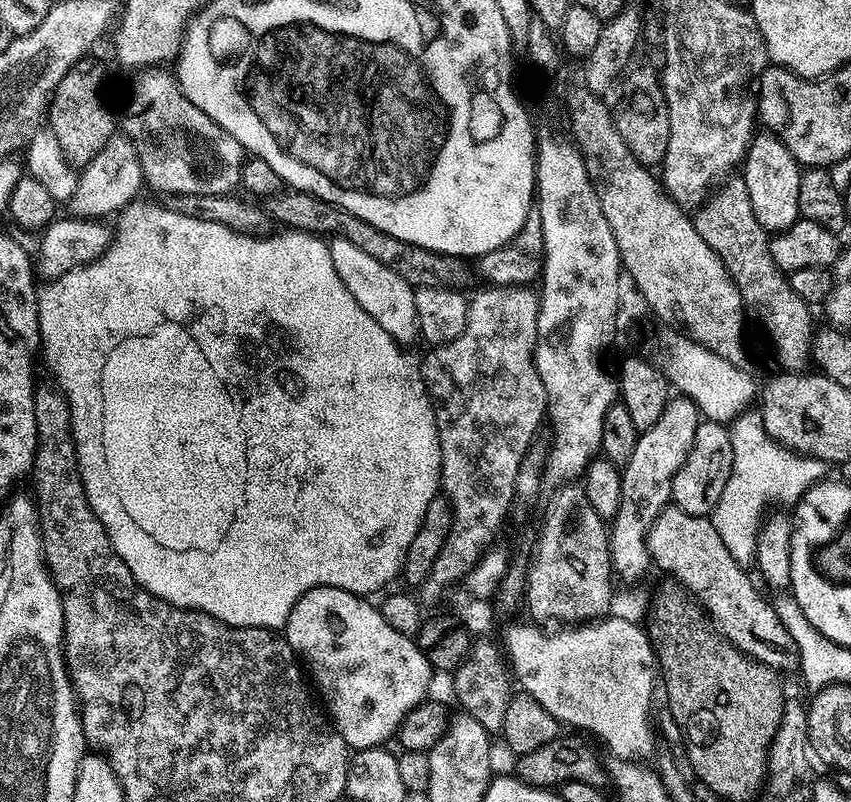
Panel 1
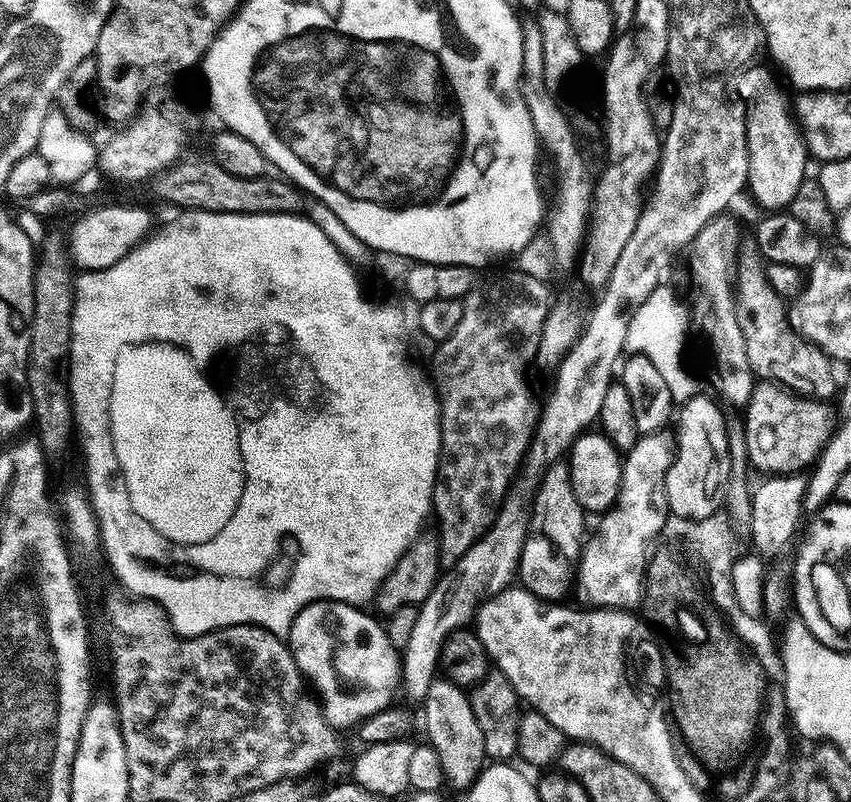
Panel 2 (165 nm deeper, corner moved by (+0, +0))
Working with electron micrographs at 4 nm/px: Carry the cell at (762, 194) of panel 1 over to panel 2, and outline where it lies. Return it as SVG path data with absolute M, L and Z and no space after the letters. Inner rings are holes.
M768 88L755 101L751 101L748 110L748 183L747 191L764 207L764 210L784 210L789 207L791 200L798 192L799 186L806 179L804 171L808 168L810 153L805 143L805 135L797 117L794 115L793 105L776 88Z

